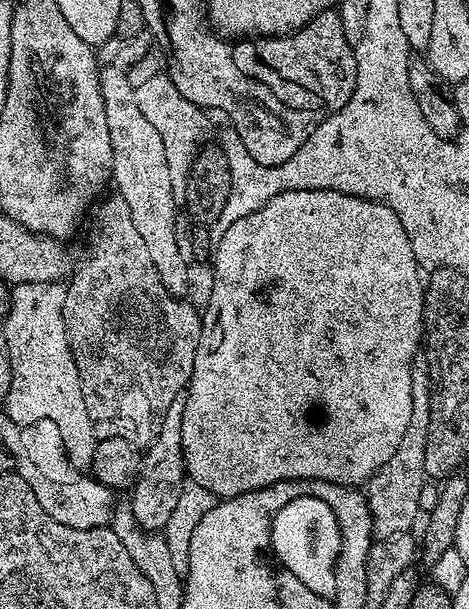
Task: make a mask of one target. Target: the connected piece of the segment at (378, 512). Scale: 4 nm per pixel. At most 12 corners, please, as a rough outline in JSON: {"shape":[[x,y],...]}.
{"shape":[[427,357],[411,364],[413,414],[393,458],[366,481],[369,528],[408,534],[431,417]]}

